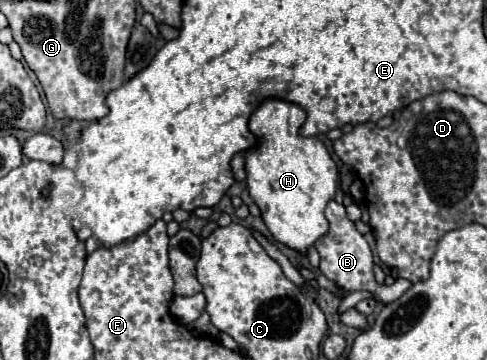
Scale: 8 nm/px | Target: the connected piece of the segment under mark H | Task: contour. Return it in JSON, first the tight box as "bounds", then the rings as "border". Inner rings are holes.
{"bounds":[245,99,337,255],"border":[[[281,99],[263,101],[251,115],[249,129],[259,143],[245,153],[245,167],[249,195],[257,203],[273,239],[307,255],[307,249],[329,231],[323,211],[335,195],[337,167],[317,137],[299,135],[303,123],[305,111],[299,105]]]}

